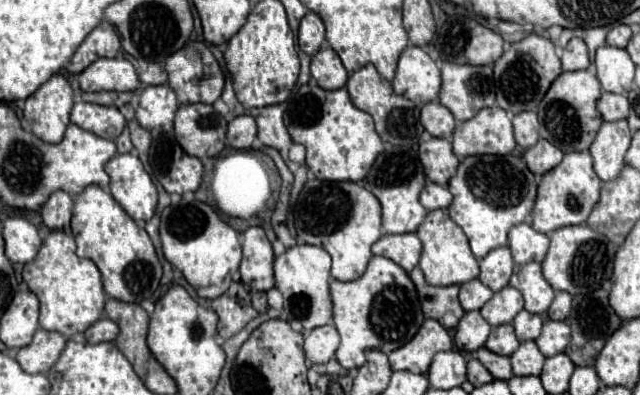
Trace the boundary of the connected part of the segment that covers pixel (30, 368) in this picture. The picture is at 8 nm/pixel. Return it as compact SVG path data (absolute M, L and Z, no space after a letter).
M37 329L33 341L27 347L21 347L17 353L17 363L27 373L49 373L49 369L59 359L65 349L67 337L55 331Z

